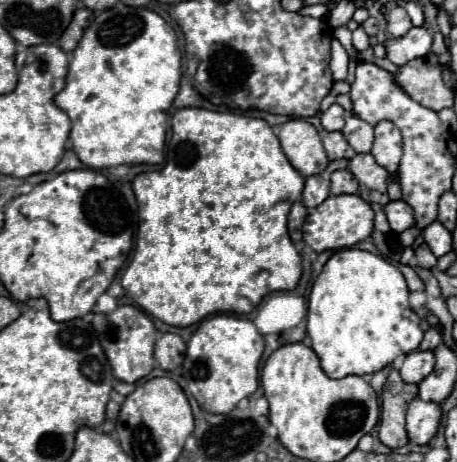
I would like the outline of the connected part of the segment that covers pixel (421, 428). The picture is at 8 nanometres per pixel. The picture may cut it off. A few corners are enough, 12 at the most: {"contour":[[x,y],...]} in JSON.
{"contour":[[415,397],[407,409],[409,441],[427,445],[439,429],[439,403]]}

